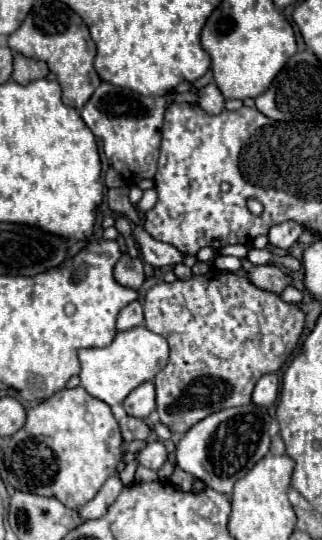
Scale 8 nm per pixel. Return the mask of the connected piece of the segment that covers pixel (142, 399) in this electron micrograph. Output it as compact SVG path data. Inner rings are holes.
M142 383L136 387L126 399L124 399L124 409L128 415L144 419L156 409L156 389L154 383Z

